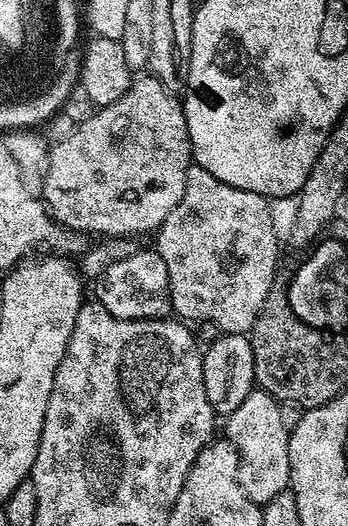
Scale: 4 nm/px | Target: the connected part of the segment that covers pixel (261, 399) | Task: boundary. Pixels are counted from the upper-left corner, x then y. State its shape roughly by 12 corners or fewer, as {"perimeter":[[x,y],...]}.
{"perimeter":[[256,389],[226,416],[237,481],[260,505],[291,485],[279,400]]}

